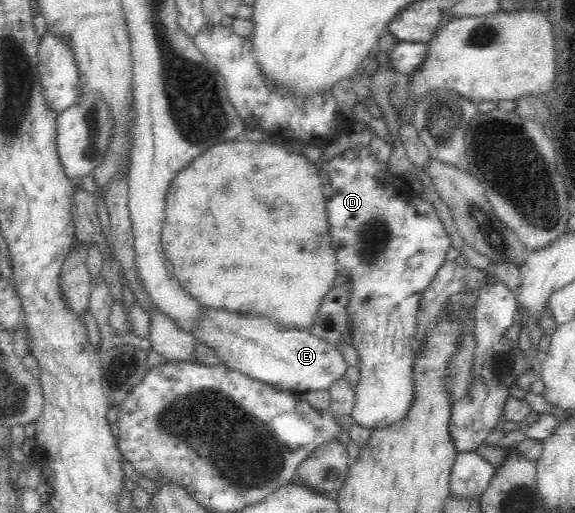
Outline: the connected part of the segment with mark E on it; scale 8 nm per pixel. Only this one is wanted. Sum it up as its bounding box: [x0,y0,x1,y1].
[190,305,348,394]

